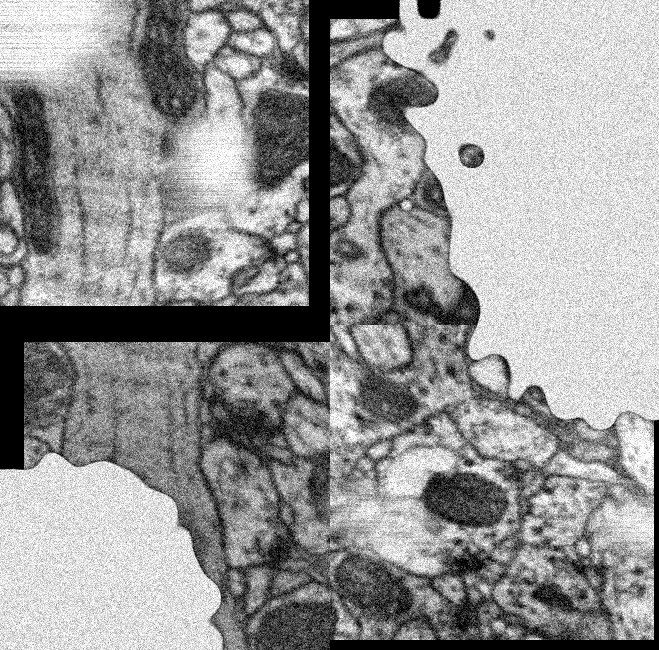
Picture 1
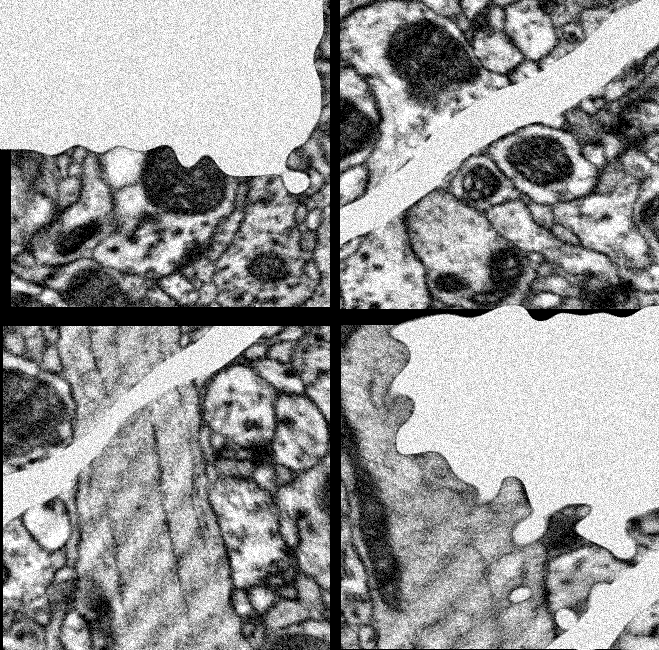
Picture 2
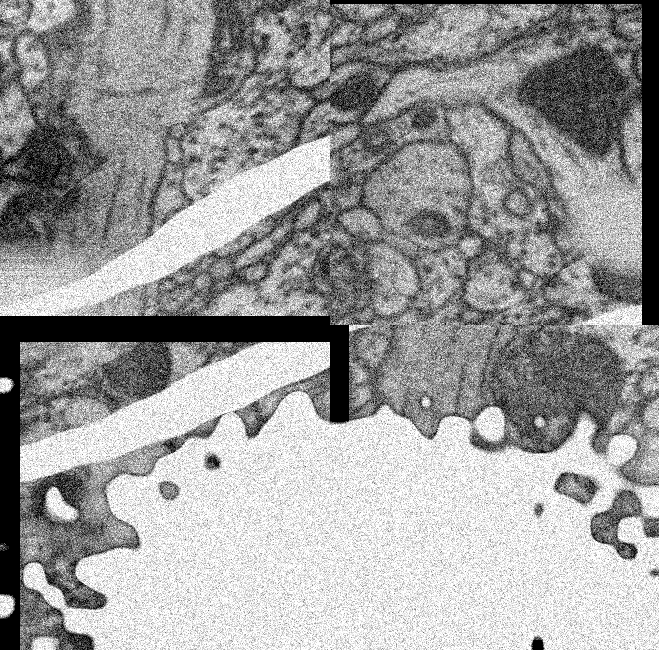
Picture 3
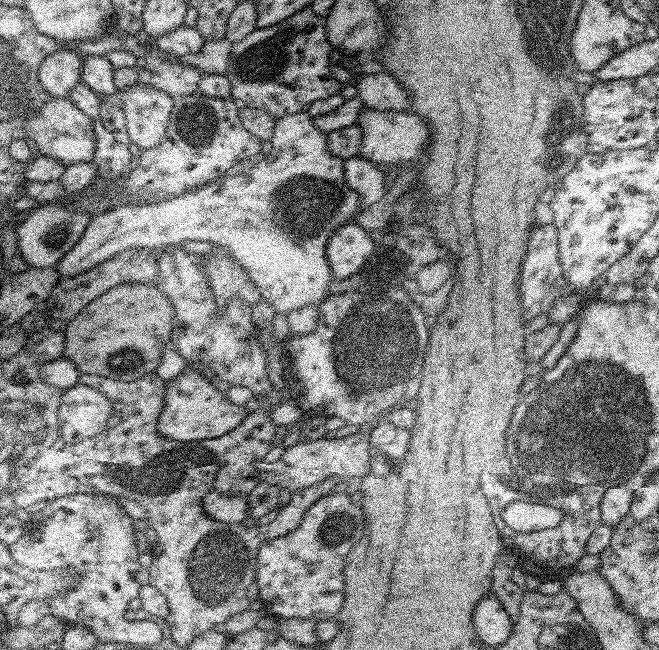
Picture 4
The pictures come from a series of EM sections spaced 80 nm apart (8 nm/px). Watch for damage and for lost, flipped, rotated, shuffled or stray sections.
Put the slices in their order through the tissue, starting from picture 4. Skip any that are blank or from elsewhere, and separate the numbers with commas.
4, 3, 1, 2

